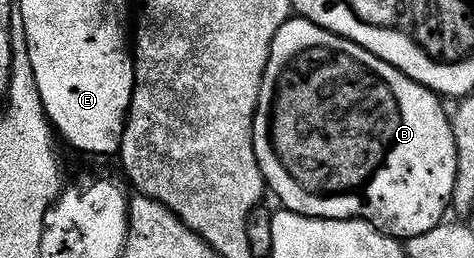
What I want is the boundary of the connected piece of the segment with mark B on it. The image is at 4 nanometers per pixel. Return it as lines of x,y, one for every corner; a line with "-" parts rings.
291,16
279,28
279,32
275,32
275,40
271,40
271,52
267,56
267,68
263,72
259,100
253,117
255,160
263,172
266,187
281,201
278,203
284,209
293,210
297,214
306,214
312,218
361,218
377,227
381,233
404,240
419,232
427,232
427,228
438,226
451,206
457,171
457,153
453,123
447,110
445,114
441,102
442,99
432,90
411,80
403,72
399,72
399,68
387,64
379,56
367,52
367,48
355,44
349,38
325,30
311,20

